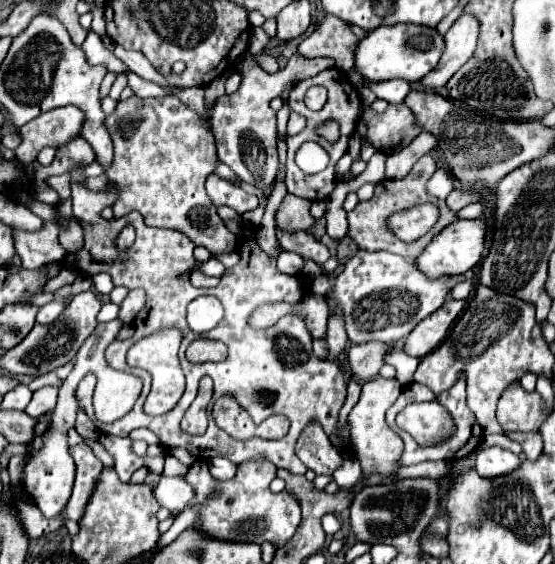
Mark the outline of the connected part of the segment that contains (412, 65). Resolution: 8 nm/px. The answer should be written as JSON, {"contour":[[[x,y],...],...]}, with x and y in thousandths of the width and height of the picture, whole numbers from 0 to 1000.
{"contour":[[[719,41],[719,44],[679,48],[676,55],[665,55],[665,62],[647,73],[647,83],[640,90],[640,115],[643,126],[665,144],[730,140],[751,147],[787,119],[798,87],[802,87],[802,66],[787,51]]]}

